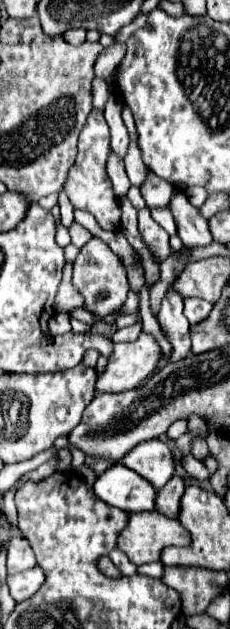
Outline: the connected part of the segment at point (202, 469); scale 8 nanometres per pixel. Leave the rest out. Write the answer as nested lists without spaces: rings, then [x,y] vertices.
[[[185,456],[185,458],[181,458],[181,466],[183,466],[185,472],[187,472],[191,478],[195,478],[195,480],[199,480],[199,482],[209,480],[209,470],[207,470],[207,466],[205,466],[201,460],[197,460],[195,456]]]

